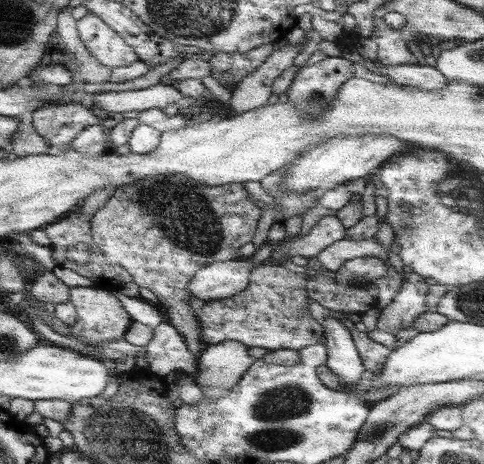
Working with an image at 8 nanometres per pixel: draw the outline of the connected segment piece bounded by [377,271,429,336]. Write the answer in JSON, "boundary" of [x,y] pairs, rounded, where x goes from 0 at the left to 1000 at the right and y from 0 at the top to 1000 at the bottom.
{"boundary":[[[835,586],[837,606],[814,647],[787,670],[779,707],[814,724],[851,707],[855,690],[880,672],[884,614],[866,591]]]}

